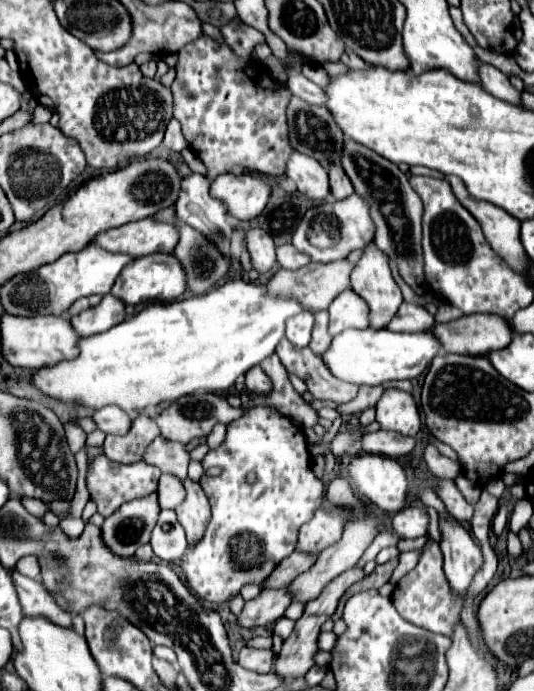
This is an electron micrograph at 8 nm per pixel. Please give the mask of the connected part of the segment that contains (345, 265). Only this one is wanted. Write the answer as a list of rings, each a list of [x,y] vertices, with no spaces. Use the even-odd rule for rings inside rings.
[[[339,260],[331,264],[311,262],[299,270],[277,270],[265,286],[269,296],[291,296],[291,298],[297,298],[305,310],[319,312],[329,308],[331,300],[347,288],[347,276],[351,274],[351,270],[353,270],[353,264],[349,264],[347,260]]]

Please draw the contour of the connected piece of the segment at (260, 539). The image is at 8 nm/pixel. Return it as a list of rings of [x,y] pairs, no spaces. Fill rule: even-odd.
[[[255,406],[227,426],[225,442],[219,448],[209,450],[201,462],[205,470],[213,466],[221,468],[221,474],[205,474],[199,482],[211,502],[213,516],[203,540],[197,546],[187,548],[183,556],[181,568],[187,576],[193,594],[211,604],[227,602],[247,582],[261,584],[263,578],[267,578],[267,574],[271,574],[271,570],[275,570],[275,566],[295,550],[299,528],[305,524],[305,520],[313,518],[315,510],[323,502],[325,492],[323,482],[313,474],[309,462],[311,458],[307,452],[307,438],[303,430],[297,428],[273,406]],[[249,474],[255,476],[253,482],[247,480]]]

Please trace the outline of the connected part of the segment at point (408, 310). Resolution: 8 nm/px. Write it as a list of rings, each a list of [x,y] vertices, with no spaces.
[[[403,302],[395,318],[385,328],[391,332],[423,332],[423,330],[429,330],[433,324],[435,320],[425,308]]]

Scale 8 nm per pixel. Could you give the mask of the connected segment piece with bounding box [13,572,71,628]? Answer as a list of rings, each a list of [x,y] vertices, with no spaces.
[[[19,572],[13,574],[17,594],[23,606],[23,614],[29,618],[45,618],[57,626],[71,628],[71,614],[61,610],[55,598],[43,588],[41,582],[35,582],[31,578],[21,576]]]

